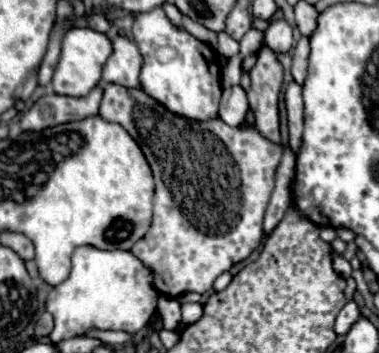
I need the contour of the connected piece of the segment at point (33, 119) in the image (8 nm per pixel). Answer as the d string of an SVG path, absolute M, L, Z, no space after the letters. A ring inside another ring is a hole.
M94 87L84 97L48 93L48 95L40 97L32 105L32 109L28 109L22 115L20 127L24 131L42 131L46 127L56 127L60 123L78 121L88 115L96 115L100 99L102 99L102 87Z

